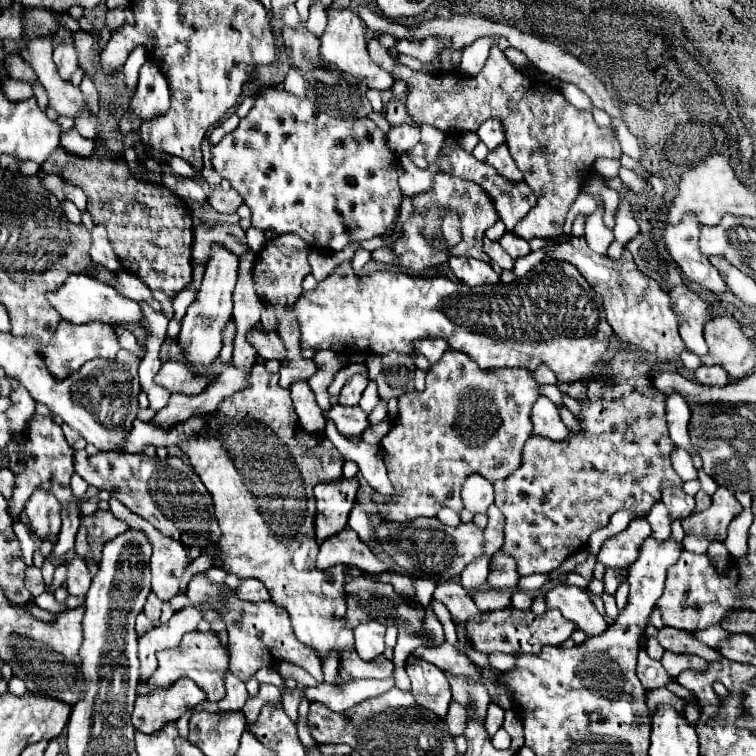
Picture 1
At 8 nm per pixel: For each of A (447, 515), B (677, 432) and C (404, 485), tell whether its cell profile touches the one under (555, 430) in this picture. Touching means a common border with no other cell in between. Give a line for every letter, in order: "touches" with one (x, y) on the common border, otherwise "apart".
A: apart
B: apart
C: touches (530, 414)

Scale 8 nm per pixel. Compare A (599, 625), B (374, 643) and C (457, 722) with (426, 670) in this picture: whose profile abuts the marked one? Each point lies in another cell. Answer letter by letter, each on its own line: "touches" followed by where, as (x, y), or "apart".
A: apart
B: apart
C: touches (448, 710)

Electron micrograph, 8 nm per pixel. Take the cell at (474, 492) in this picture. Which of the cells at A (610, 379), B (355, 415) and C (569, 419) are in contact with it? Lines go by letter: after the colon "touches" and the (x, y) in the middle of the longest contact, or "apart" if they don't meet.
A: touches (494, 493)
B: apart
C: apart

